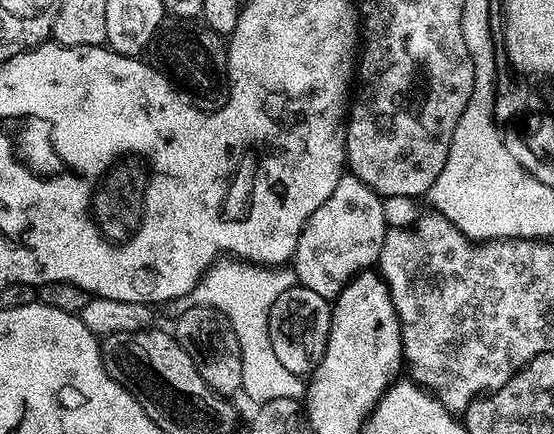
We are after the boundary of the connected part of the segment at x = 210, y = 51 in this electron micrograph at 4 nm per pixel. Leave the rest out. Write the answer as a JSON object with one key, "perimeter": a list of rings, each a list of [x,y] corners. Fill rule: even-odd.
{"perimeter":[[[165,18],[150,44],[150,62],[170,81],[177,96],[187,99],[199,111],[217,111],[228,103],[230,51],[225,40],[195,19]]]}

